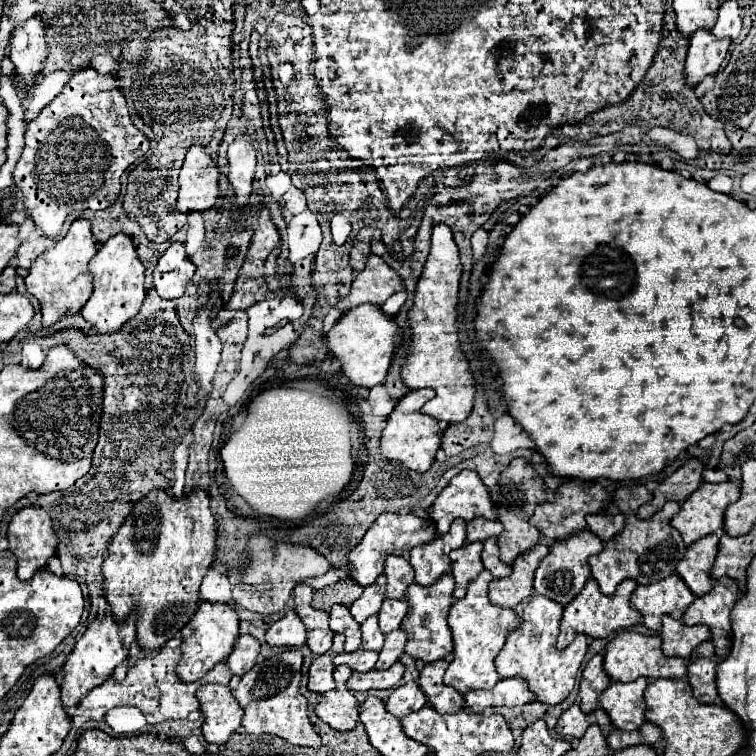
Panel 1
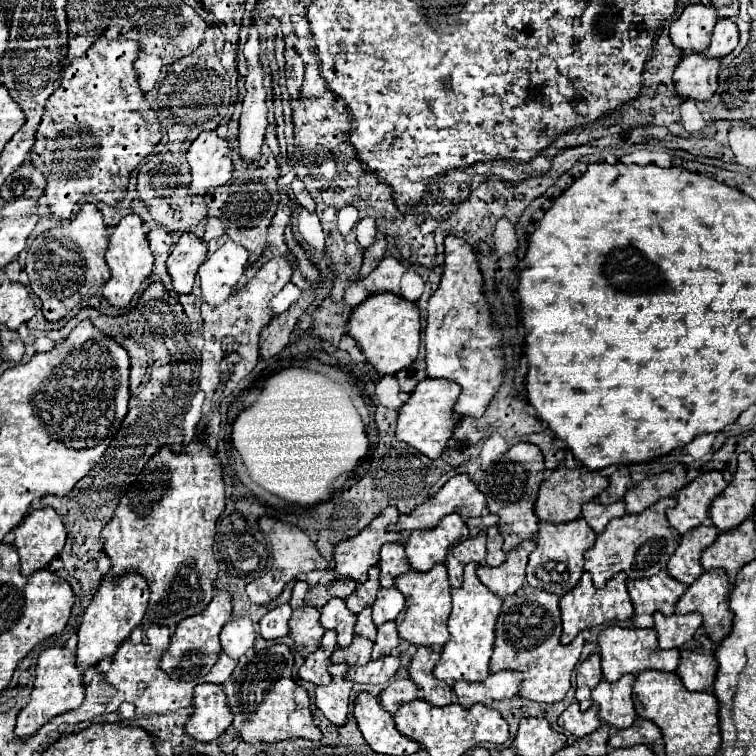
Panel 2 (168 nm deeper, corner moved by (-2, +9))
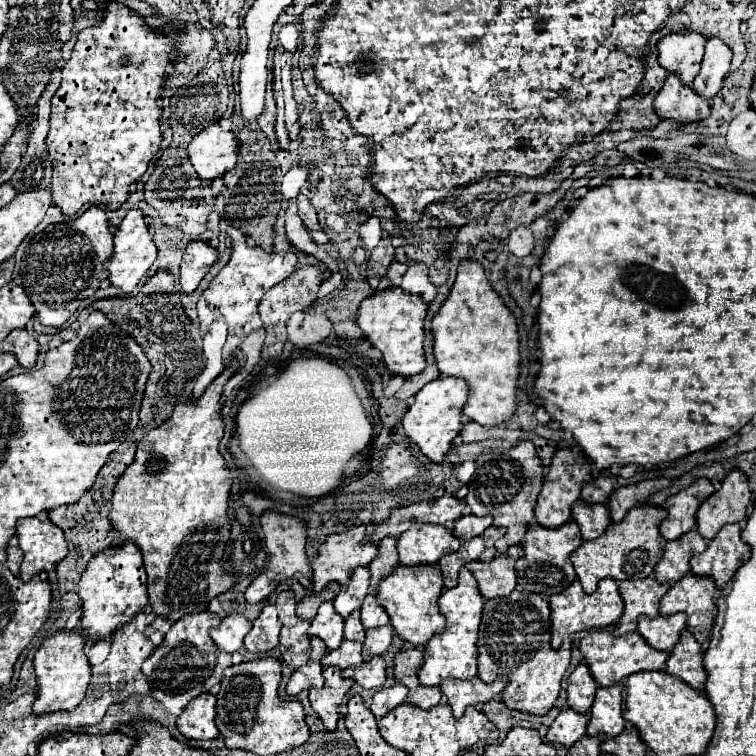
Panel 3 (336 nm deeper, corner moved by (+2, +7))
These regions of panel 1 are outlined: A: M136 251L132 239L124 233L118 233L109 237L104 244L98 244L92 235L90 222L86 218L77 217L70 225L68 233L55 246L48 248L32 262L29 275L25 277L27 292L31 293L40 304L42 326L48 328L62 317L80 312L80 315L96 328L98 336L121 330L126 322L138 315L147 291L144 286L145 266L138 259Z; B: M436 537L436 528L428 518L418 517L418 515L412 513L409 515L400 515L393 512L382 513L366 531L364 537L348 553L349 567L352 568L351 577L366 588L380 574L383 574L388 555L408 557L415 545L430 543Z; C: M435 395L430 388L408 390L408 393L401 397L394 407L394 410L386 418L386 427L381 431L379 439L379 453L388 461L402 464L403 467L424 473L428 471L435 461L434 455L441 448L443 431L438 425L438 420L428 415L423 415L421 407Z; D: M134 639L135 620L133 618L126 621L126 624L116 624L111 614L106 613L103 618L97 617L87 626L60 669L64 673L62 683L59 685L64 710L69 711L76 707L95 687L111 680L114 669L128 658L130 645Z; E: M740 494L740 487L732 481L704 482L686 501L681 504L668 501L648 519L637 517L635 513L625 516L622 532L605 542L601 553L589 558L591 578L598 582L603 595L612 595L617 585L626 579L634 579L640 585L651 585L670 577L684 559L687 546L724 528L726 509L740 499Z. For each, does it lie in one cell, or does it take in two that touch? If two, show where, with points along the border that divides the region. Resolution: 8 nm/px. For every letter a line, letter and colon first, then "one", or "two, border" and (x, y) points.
A: two, border (101, 244), (87, 262), (87, 271), (92, 280), (92, 290), (78, 311)
B: one
C: one
D: one
E: two, border (681, 504), (679, 510), (669, 522), (679, 532), (686, 546)

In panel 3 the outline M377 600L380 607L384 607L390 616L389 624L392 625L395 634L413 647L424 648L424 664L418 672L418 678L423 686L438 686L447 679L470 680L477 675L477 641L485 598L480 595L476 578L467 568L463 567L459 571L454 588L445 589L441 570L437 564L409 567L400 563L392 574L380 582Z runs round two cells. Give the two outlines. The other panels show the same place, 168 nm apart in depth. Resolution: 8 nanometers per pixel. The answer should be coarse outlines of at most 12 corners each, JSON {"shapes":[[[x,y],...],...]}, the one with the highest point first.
{"shapes":[[[437,564],[402,565],[377,600],[401,640],[425,648],[441,634]],[[463,567],[440,595],[445,627],[424,648],[423,686],[477,675],[485,598]]]}

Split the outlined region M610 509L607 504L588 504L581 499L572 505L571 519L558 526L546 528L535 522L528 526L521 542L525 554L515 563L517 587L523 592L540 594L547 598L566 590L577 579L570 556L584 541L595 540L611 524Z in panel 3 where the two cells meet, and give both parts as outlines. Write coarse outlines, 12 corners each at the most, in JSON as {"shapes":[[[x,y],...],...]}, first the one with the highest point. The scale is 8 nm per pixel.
{"shapes":[[[607,504],[572,505],[585,541],[598,538],[612,522]],[[571,519],[530,524],[515,563],[517,587],[547,598],[577,579],[584,541]]]}

